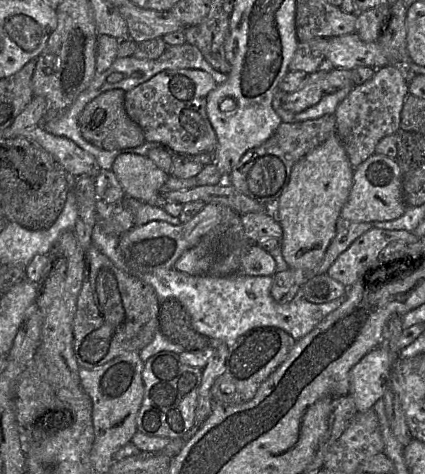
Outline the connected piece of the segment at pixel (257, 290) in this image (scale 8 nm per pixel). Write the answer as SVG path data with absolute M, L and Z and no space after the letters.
M165 268L153 273L131 273L151 285L161 302L167 298L177 299L188 312L194 330L214 343L231 343L238 337L257 327L277 327L292 336L296 341L311 332L329 313L336 310L345 300L346 294L336 300L314 304L300 296L286 304L277 303L270 294L273 276L248 276L235 273L229 276L189 275L175 268Z

